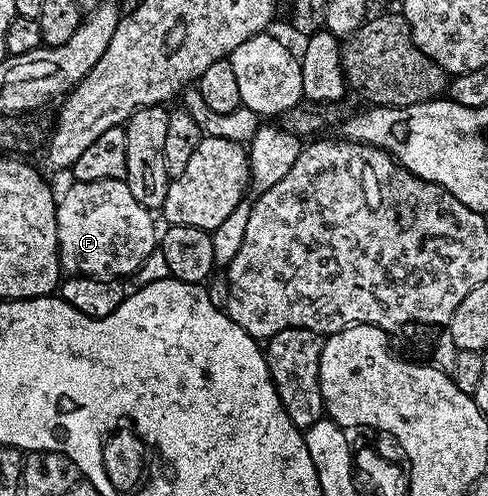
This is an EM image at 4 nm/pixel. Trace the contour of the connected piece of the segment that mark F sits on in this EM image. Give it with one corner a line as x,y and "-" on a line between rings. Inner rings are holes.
99,180
98,182
69,183
69,188
59,193
56,202
56,225
60,266
68,276
98,276
101,278
125,278
136,272
158,248
158,228
152,221
153,213
130,194
130,186
124,180

